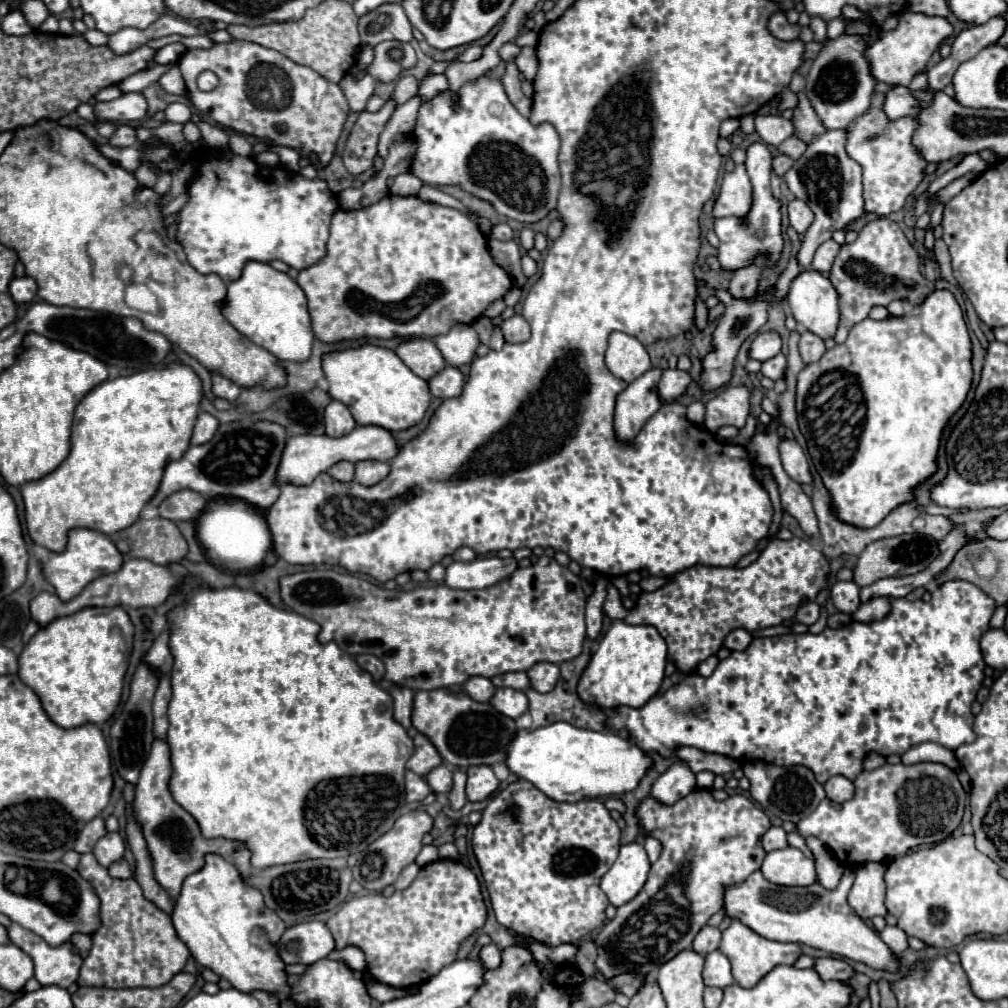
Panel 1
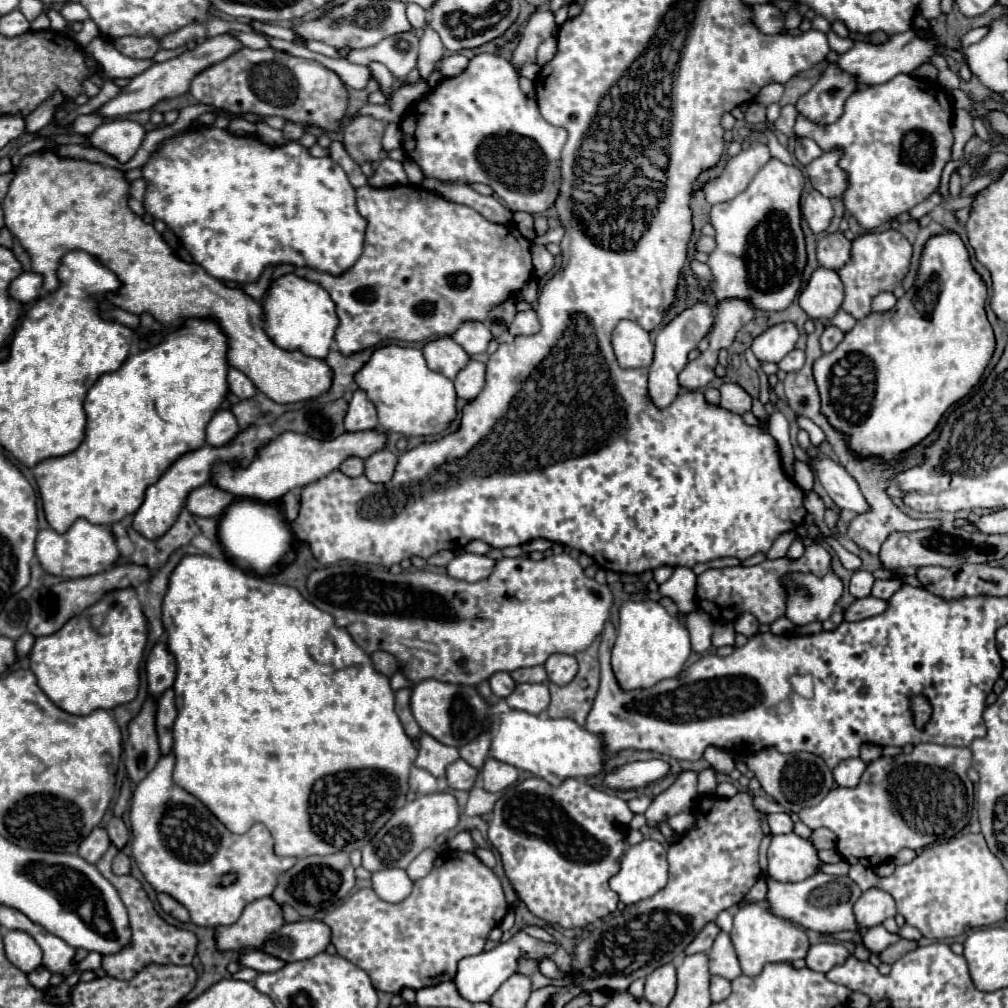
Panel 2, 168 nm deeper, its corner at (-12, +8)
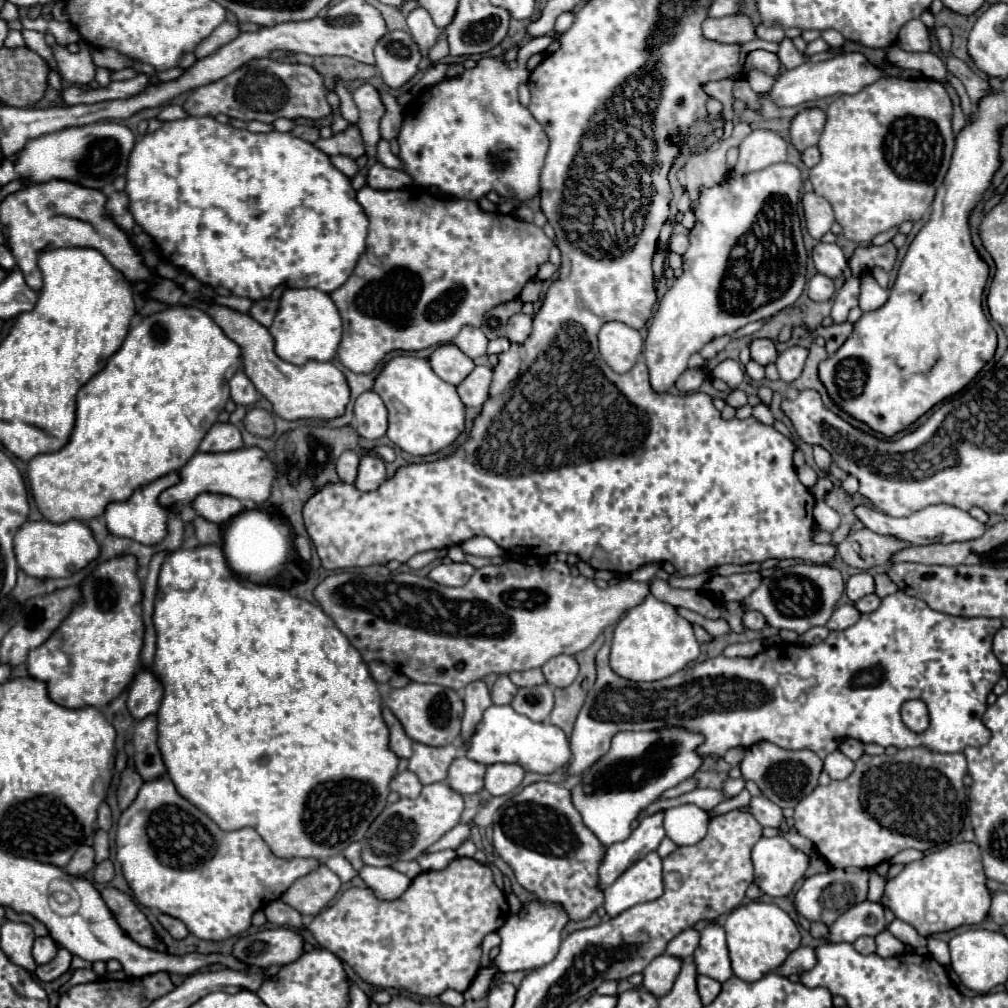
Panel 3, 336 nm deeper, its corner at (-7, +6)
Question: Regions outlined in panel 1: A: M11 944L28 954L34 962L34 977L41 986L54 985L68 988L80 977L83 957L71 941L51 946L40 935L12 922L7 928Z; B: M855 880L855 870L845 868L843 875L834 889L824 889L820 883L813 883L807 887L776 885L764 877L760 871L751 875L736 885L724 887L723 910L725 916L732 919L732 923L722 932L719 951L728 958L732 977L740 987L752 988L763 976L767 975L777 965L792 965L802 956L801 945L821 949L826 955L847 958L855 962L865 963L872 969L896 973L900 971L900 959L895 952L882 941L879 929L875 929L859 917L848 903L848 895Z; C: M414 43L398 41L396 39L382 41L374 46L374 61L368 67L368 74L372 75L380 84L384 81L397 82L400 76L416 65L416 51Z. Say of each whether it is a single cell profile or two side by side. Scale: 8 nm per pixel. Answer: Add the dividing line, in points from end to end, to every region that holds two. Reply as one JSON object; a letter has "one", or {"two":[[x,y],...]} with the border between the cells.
{"A":"one","B":{"two":[[732,920],[737,918],[766,938],[784,942],[793,941],[801,944]]},"C":"one"}

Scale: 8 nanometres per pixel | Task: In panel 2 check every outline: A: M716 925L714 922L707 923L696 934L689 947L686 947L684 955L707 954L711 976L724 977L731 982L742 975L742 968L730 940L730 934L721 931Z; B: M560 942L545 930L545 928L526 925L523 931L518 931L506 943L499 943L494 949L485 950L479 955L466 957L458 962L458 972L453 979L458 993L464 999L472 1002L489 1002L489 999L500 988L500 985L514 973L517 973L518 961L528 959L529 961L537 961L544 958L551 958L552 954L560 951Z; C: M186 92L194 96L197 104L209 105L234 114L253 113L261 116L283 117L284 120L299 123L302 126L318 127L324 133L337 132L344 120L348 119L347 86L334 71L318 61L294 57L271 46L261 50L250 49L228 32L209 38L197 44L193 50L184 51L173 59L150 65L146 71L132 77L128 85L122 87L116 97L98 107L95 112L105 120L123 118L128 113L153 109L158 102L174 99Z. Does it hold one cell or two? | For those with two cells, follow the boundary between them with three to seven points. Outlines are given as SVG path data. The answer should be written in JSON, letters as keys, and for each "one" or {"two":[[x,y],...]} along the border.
{"A":{"two":[[720,929],[713,941],[707,953]]},"B":{"two":[[523,930],[535,938],[552,941],[559,948]]},"C":{"two":[[245,47],[240,48],[219,62],[207,66],[191,81],[189,91]]}}

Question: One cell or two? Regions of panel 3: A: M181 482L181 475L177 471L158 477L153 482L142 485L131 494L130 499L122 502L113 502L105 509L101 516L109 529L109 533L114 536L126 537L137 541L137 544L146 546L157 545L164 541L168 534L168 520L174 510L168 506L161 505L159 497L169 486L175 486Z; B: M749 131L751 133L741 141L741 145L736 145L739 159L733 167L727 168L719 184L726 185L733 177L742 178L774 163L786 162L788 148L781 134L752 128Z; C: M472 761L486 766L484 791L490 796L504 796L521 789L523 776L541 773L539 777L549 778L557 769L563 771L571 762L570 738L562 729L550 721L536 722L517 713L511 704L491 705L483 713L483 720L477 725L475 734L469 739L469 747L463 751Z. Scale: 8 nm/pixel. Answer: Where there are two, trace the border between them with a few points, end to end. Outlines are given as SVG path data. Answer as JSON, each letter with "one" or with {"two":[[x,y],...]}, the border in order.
{"A":"one","B":"one","C":{"two":[[486,766],[493,762],[515,763],[527,774]]}}

